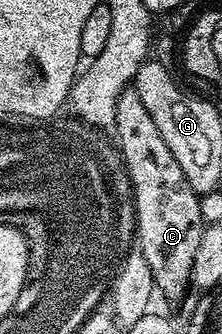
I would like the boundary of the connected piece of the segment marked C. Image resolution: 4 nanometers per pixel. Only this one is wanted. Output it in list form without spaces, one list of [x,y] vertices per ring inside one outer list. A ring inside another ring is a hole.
[[[133,86],[123,87],[118,95],[112,124],[113,131],[115,139],[113,142],[121,156],[125,178],[130,178],[130,191],[134,194],[134,227],[138,230],[137,250],[142,252],[144,261],[148,261],[148,269],[152,269],[155,288],[159,292],[163,291],[170,299],[182,299],[186,295],[186,290],[191,290],[192,287],[194,258],[196,249],[200,245],[204,226],[198,204],[199,196],[186,183],[186,177],[181,172],[180,165],[160,137],[156,124],[152,121],[152,117],[149,116],[140,95],[134,91]]]

